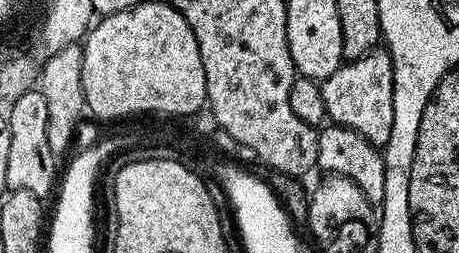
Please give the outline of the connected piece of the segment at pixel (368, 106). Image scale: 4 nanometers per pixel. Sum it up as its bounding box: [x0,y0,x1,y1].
[320,48,394,147]

